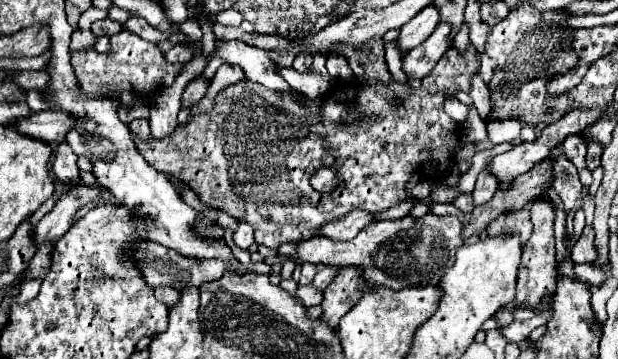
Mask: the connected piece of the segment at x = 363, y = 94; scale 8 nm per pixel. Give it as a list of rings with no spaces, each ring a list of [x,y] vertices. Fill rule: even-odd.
[[[470,46],[464,54],[458,54],[454,48],[450,48],[438,60],[434,70],[422,80],[422,88],[418,90],[410,86],[400,86],[396,82],[392,82],[390,86],[350,84],[336,88],[328,96],[308,100],[306,106],[300,106],[296,100],[292,100],[290,94],[272,94],[260,84],[242,80],[224,88],[216,96],[216,106],[212,112],[190,118],[188,124],[178,126],[170,136],[162,140],[150,138],[148,142],[132,136],[132,140],[136,142],[140,154],[150,162],[150,166],[182,178],[200,196],[200,200],[224,210],[238,222],[248,222],[254,228],[254,238],[258,244],[276,248],[284,242],[302,242],[318,236],[324,224],[352,212],[354,208],[364,208],[374,214],[400,204],[404,198],[410,196],[404,190],[404,184],[414,170],[432,170],[432,174],[440,174],[442,170],[446,170],[448,162],[452,164],[452,156],[448,150],[460,134],[460,126],[444,112],[442,102],[444,96],[454,96],[458,90],[468,92],[470,78],[476,68],[478,62],[474,46]],[[396,96],[402,98],[400,106],[394,104]],[[322,136],[328,136],[328,150],[320,142]],[[338,166],[338,188],[326,194],[312,188],[310,178],[320,168],[338,170]]]

